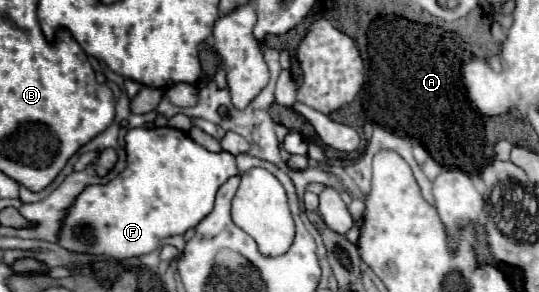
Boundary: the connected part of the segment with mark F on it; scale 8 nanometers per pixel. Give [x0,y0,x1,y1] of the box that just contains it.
[60,128,238,260]

